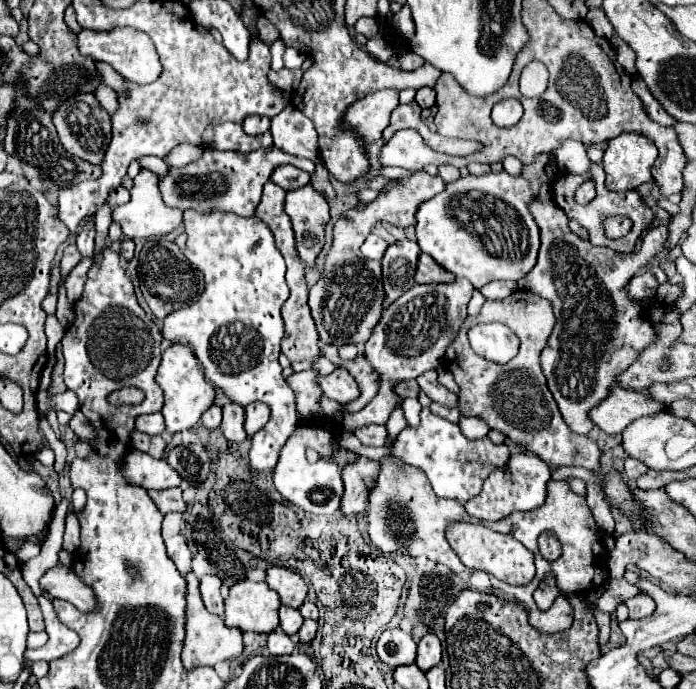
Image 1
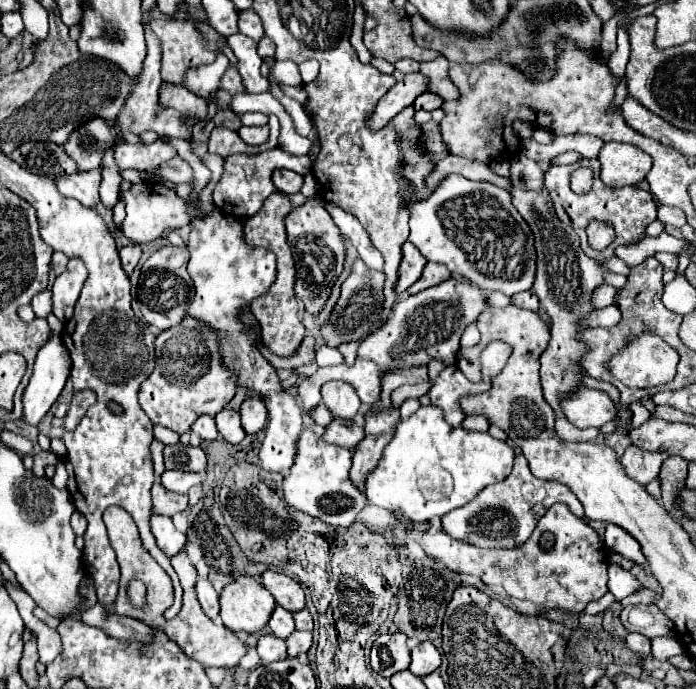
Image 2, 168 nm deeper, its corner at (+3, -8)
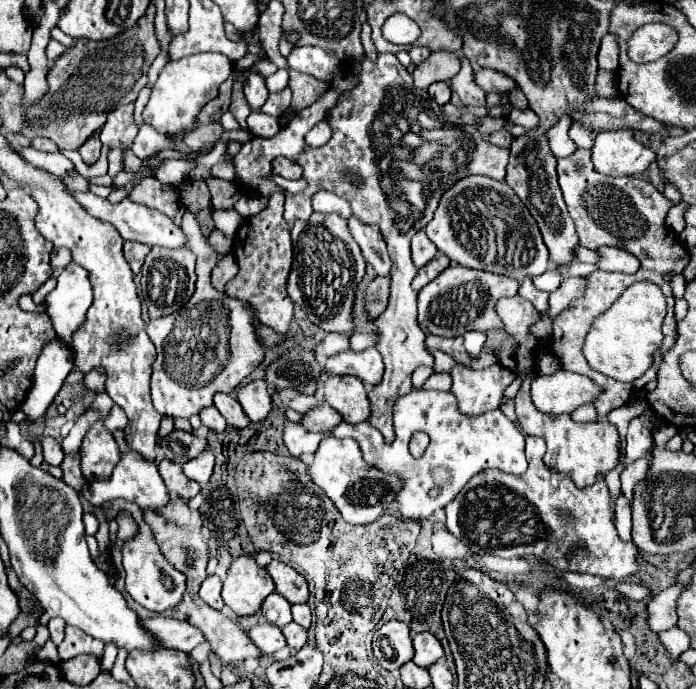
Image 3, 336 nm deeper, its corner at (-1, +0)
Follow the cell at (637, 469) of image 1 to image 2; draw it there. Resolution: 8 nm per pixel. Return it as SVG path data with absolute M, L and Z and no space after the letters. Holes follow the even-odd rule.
M629 446L621 458L621 464L629 478L641 486L647 486L651 480L655 480L655 476L659 476L663 460L667 460L665 452L643 452L635 446Z

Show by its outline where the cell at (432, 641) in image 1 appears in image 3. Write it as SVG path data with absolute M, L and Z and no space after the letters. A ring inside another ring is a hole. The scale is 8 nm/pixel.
M431 632L415 634L413 636L413 646L415 646L413 662L421 668L429 668L431 664L435 664L437 660L441 660L445 656L441 642Z

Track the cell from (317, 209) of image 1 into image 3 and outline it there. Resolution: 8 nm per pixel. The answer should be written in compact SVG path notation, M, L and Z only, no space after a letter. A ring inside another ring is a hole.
M313 212L307 222L295 222L293 238L293 266L287 280L289 298L307 312L307 320L325 332L349 334L355 328L353 304L355 288L365 276L365 260L359 244L353 240L347 220L335 214Z

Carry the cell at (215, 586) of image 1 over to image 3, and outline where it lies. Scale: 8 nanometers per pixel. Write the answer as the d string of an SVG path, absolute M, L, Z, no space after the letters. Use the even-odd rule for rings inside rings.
M207 576L205 582L201 584L201 590L199 590L199 596L205 604L209 604L211 608L215 610L221 610L225 606L223 598L221 598L221 580L219 576Z

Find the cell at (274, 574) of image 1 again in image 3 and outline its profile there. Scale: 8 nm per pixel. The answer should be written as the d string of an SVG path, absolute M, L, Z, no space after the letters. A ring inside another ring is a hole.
M271 560L267 570L275 582L275 590L281 596L285 596L291 604L307 604L309 586L307 586L307 580L297 570L293 570L291 566L279 560Z

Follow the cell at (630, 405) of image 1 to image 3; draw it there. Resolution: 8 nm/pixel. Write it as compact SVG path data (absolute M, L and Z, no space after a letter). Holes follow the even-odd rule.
M567 370L551 376L539 374L531 382L531 402L545 414L571 414L581 404L593 402L599 392L591 378Z

